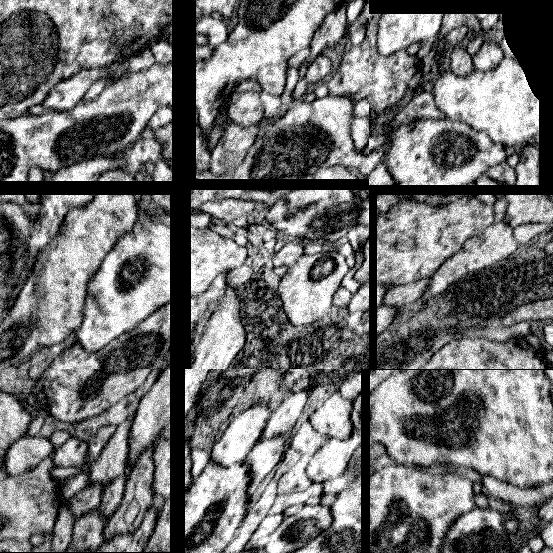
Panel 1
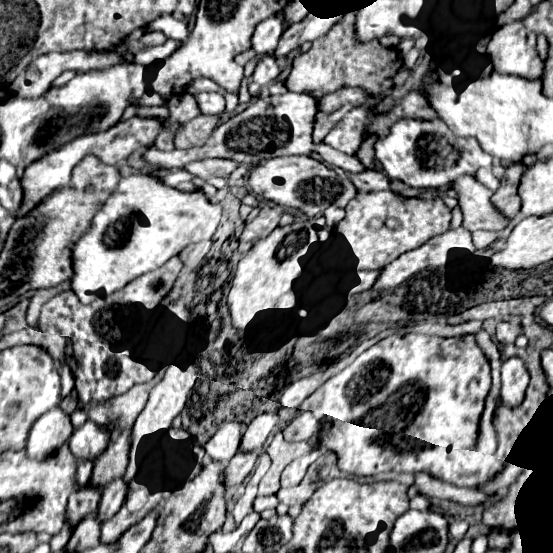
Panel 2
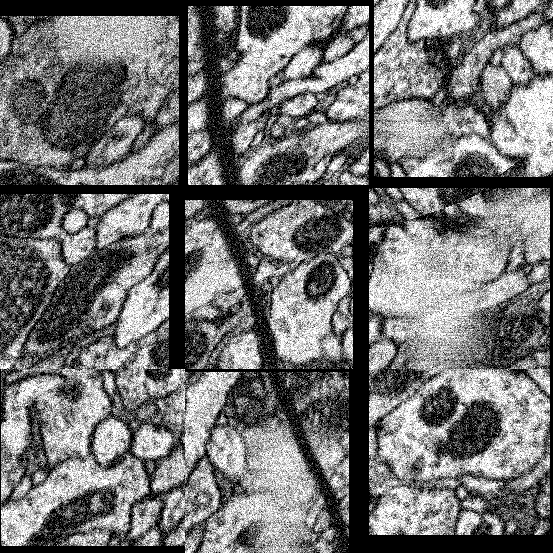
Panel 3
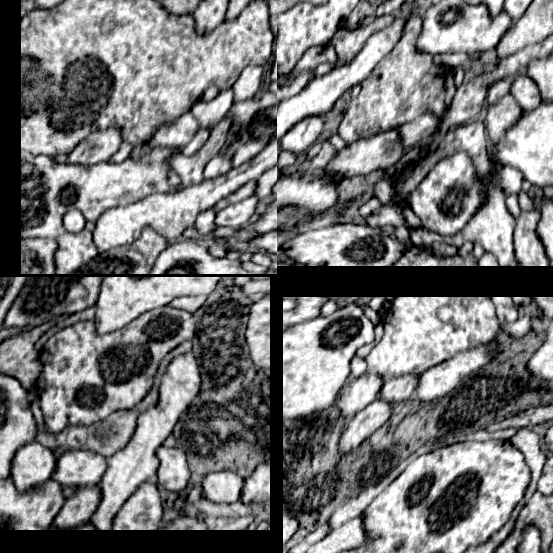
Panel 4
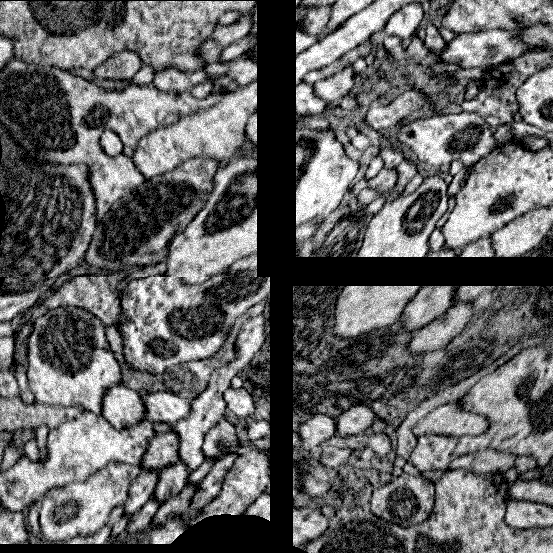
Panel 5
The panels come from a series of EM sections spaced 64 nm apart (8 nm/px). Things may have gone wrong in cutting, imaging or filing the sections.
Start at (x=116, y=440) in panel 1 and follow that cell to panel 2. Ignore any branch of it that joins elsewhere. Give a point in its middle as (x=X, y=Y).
(x=112, y=464)

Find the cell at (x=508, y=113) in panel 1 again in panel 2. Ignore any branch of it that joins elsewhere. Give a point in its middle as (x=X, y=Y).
(x=504, y=117)

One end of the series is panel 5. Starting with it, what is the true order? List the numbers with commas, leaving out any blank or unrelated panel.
5, 4, 3, 2, 1

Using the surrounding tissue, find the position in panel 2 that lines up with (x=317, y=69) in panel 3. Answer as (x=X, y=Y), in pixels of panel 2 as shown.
(x=274, y=38)

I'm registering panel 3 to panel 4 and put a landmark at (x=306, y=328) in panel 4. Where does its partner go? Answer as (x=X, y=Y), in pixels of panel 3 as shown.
(x=294, y=279)

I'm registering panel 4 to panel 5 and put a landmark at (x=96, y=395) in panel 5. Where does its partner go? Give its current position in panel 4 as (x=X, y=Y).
(x=14, y=457)

